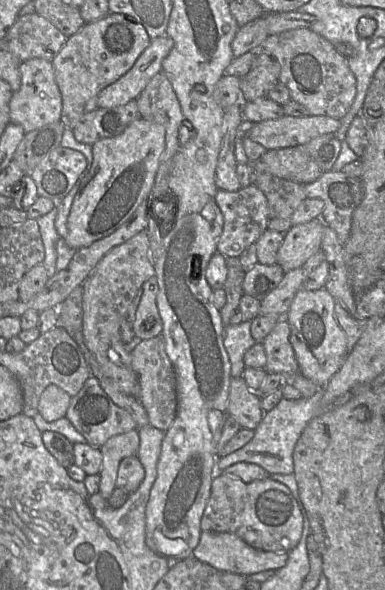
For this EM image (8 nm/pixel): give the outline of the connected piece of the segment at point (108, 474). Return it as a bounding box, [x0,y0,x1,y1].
[99,429,140,499]

